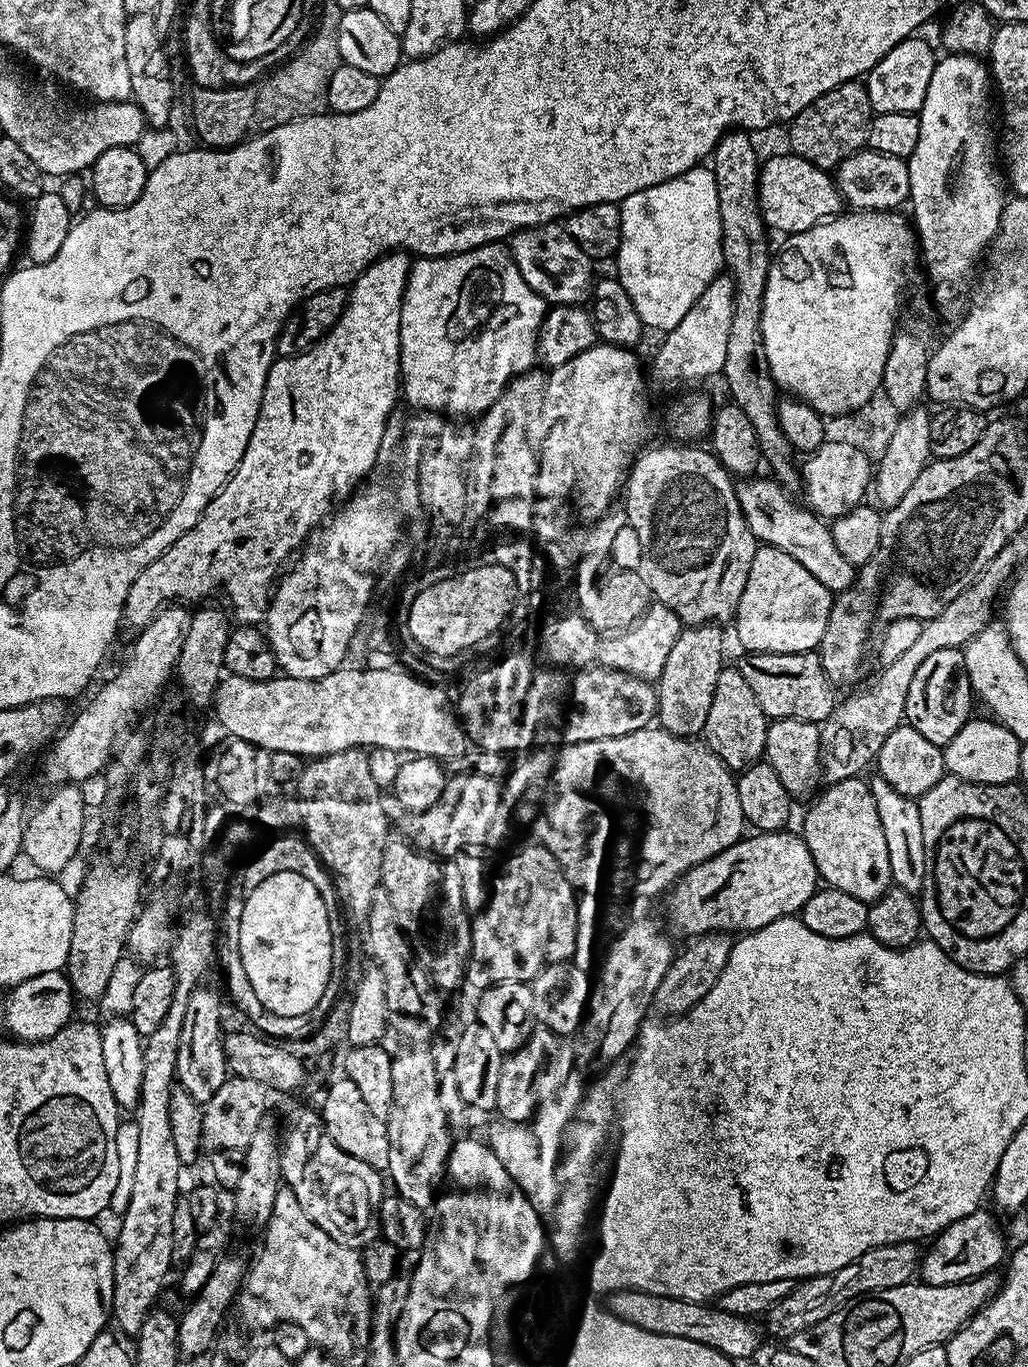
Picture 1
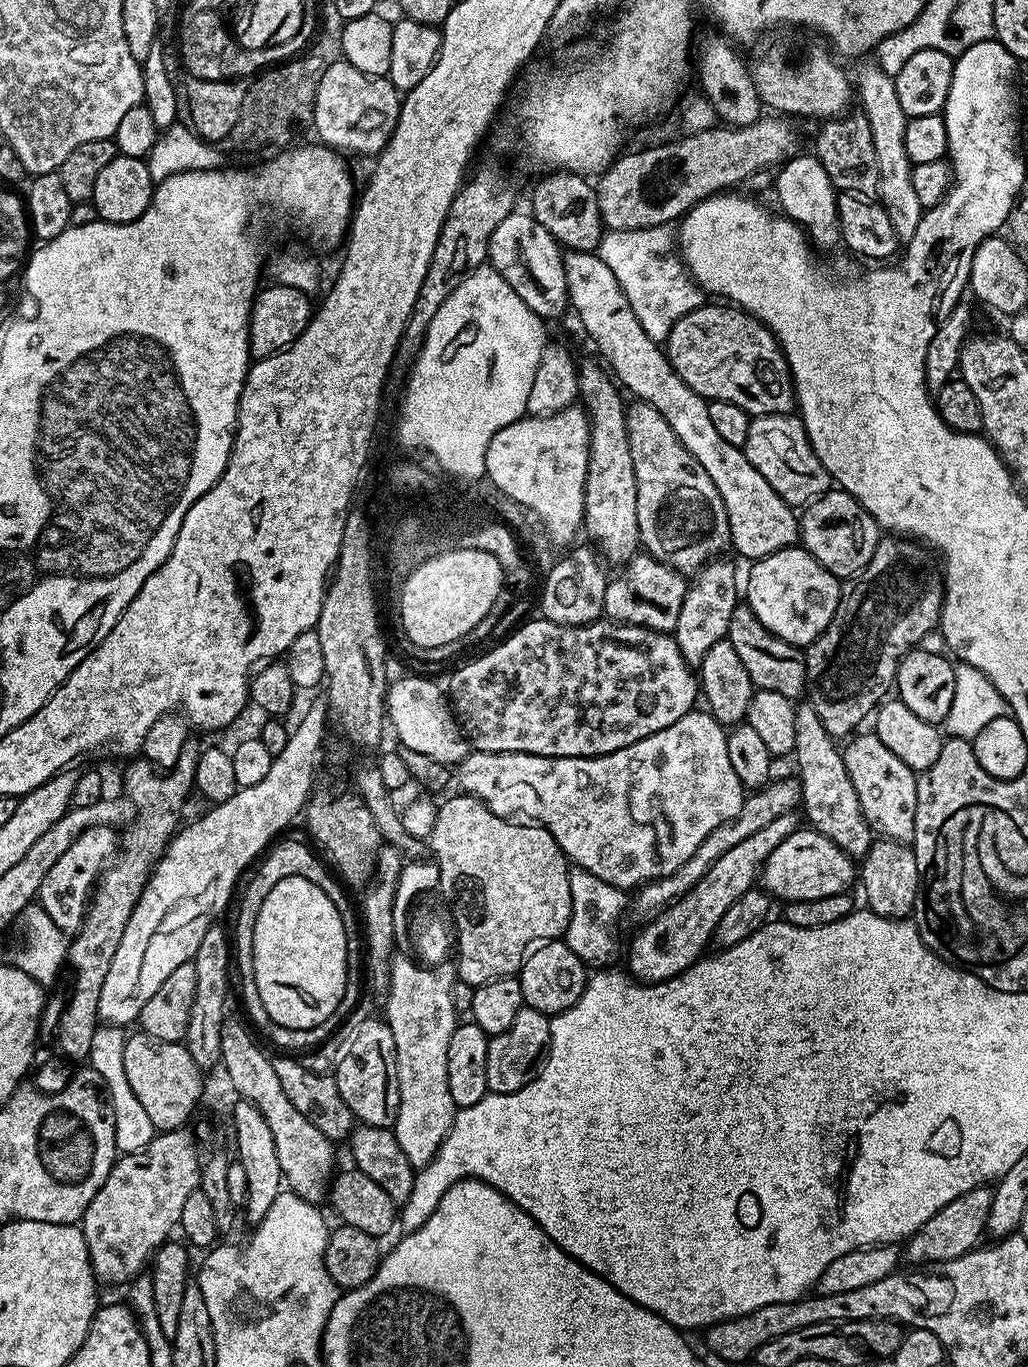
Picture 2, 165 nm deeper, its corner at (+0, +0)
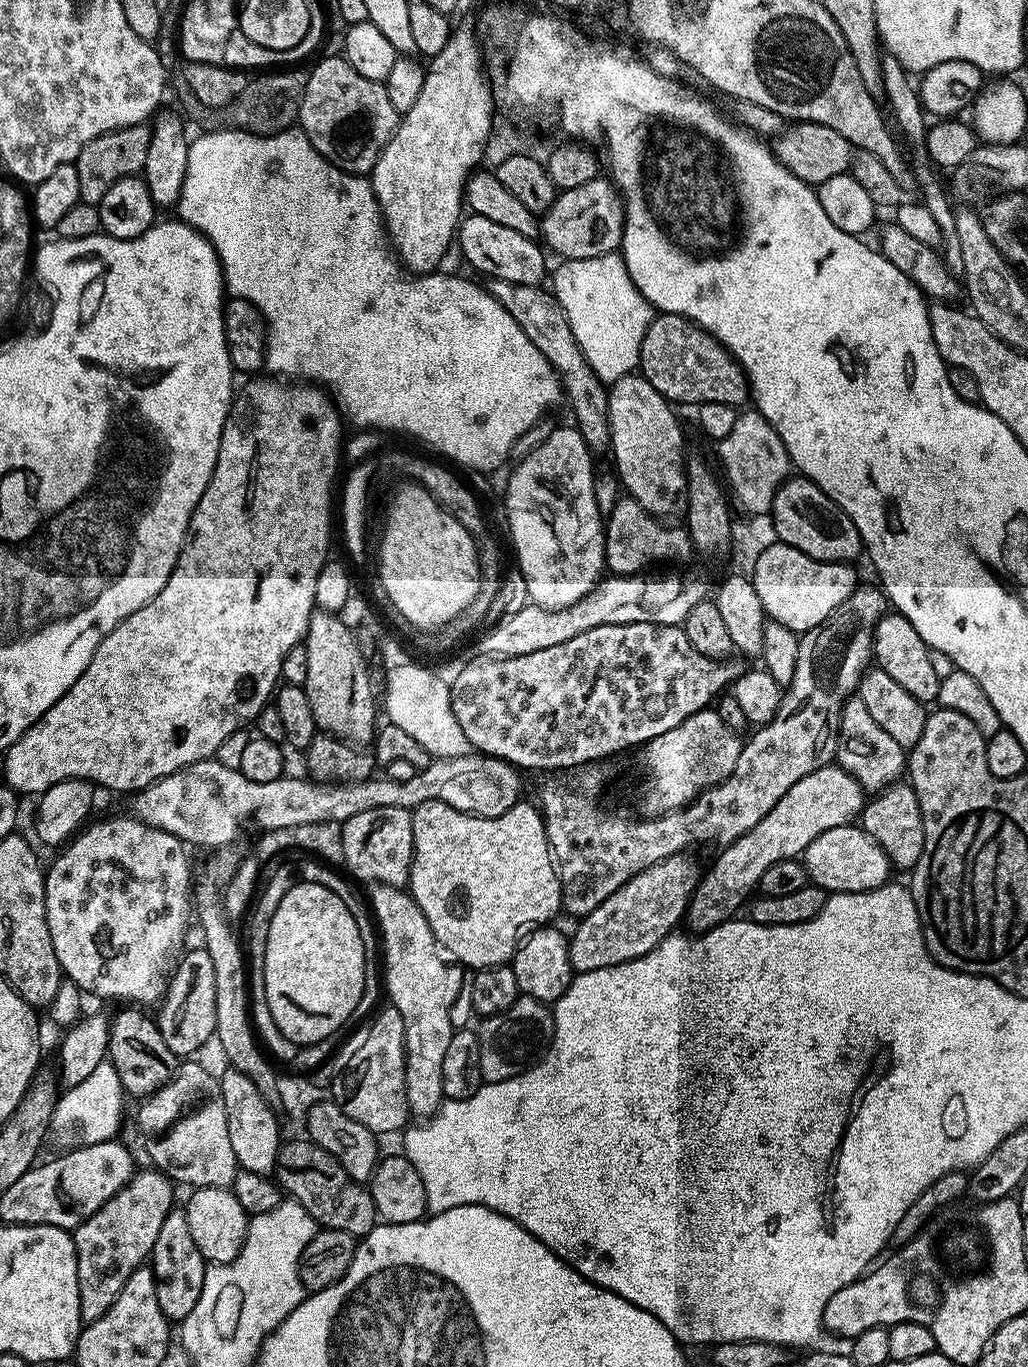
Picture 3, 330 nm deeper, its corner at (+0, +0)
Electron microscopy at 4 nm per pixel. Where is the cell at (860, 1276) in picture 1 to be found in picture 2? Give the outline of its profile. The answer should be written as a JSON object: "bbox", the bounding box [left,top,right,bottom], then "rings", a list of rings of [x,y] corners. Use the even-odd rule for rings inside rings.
{"bbox":[902,1186,992,1266],"rings":[[[981,1186],[942,1206],[938,1214],[931,1216],[913,1236],[908,1237],[902,1248],[903,1259],[907,1262],[909,1260],[912,1263],[909,1265],[912,1266],[927,1266],[941,1264],[972,1251],[981,1243],[980,1235],[985,1235],[990,1218],[992,1194],[991,1187]]]}

